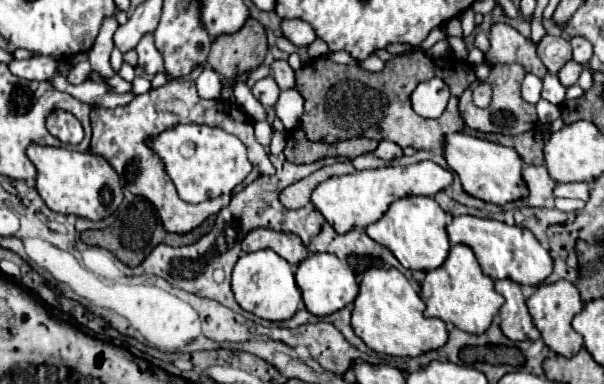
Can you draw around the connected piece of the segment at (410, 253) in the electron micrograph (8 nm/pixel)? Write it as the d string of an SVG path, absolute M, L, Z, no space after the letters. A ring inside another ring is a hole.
M407 196L407 198L395 200L389 206L389 210L383 214L383 218L375 224L369 224L365 230L375 242L391 250L403 268L433 270L445 262L447 252L451 248L445 226L447 226L447 214L441 210L441 206L433 198Z

